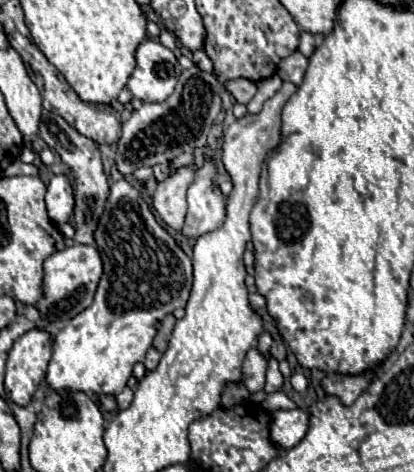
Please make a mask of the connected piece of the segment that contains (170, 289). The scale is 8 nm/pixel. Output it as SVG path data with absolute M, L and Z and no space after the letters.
M126 179L112 183L94 237L102 253L104 275L94 303L72 317L54 337L44 383L54 391L116 395L126 387L134 363L144 361L160 319L178 307L186 307L192 289L192 261L156 223L138 189Z

